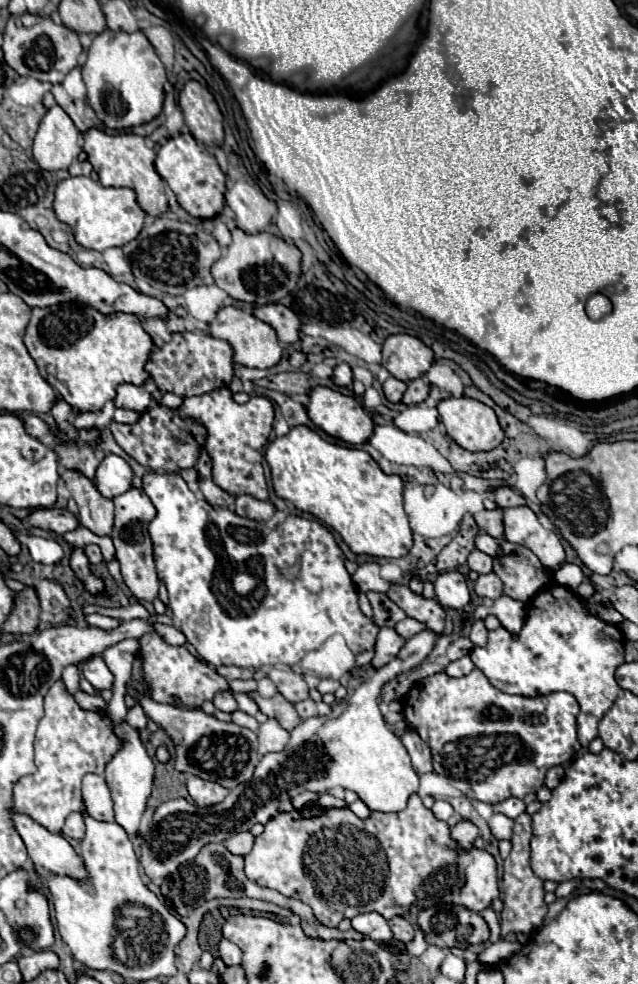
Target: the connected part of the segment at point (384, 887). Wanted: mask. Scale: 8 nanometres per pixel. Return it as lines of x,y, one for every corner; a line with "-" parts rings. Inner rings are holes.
412,793
410,795
410,801
406,805
404,811
398,811
398,813
382,813
382,811
372,811
368,819
360,819
356,817
350,809
322,809
322,807
304,807
304,809
294,809
292,813
278,813
276,817
272,817
266,825
264,825
264,833
260,833
254,841
254,847
252,851
246,855
246,863
244,863
244,873
250,881
254,881
256,885
260,887
268,887
268,889
274,889
274,891
280,891
284,897
290,897
290,899
298,899
298,901
306,901
306,905
312,907
314,911
314,917
326,925
326,927
336,927
342,919
352,919
356,917
358,913
370,913
370,911
376,911
380,913
382,917
386,917
386,921
394,919
396,915
402,915
402,911
410,909
412,905
418,905
420,899
424,899
424,909
428,907
434,907
434,905
440,905
440,903
448,903
448,905
462,905
470,911
484,911
486,907
492,905
494,899
498,899
500,895
500,889
498,889
498,873
496,873
496,861
494,857
486,851
486,849
478,849
478,847
472,847
468,851
458,851
458,847
454,845
452,837
450,837
450,827
446,821
440,821
434,817
434,813
430,809
426,809
422,805
422,799

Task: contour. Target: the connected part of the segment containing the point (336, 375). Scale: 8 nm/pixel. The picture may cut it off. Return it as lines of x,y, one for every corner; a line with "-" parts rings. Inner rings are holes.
338,363
334,367
334,373
332,373
332,381
338,385
338,387
348,387
352,385
352,371
346,363

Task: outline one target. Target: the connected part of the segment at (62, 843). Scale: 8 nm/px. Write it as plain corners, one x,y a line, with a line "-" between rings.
12,813
12,819
34,867
44,867
50,873
74,877
74,881
86,881
82,857
78,857
74,847
62,835
50,833
46,827
38,825
28,815

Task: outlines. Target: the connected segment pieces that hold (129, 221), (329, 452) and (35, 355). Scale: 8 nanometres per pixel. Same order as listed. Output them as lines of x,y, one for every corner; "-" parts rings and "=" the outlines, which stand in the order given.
68,177
60,181
54,191
54,213
60,223
74,231
76,243
94,251
130,243
140,233
146,217
146,213
138,207
136,193
132,189
102,187
90,177
=
292,427
288,435
278,437
268,445
266,461
272,471
274,493
280,499
290,501
296,509
318,517
334,531
338,531
352,553
398,559
412,549
412,531
402,507
404,483
398,475
384,475
366,451
328,443
308,427
=
54,305
46,309
32,309
30,323
24,335
24,345
30,357
36,361
40,375
62,395
62,399
74,409
74,413
100,411
106,401
112,401
116,397
116,387
120,383
142,385
150,377
144,371
144,365
150,351
154,351
150,335
142,329
142,323
136,315
102,315
100,311
86,305

